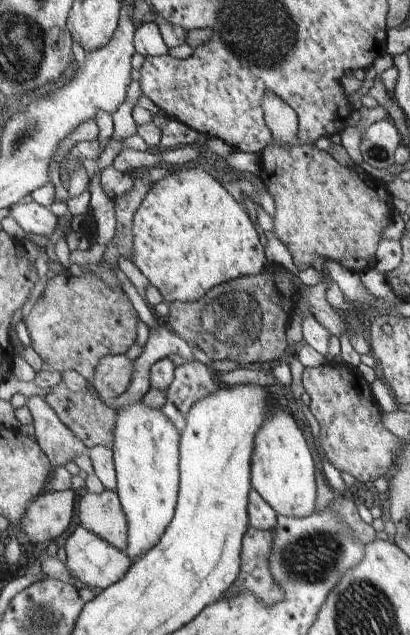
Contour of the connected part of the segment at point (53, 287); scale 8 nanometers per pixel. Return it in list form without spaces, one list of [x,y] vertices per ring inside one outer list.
[[[86,268],[81,276],[72,276],[68,270],[55,275],[43,292],[43,299],[33,304],[30,312],[21,317],[30,337],[30,346],[34,352],[54,371],[76,370],[88,378],[90,383],[96,368],[103,357],[112,354],[126,354],[136,343],[138,322],[141,321],[138,310],[132,305],[130,297],[120,287],[106,285],[98,275]]]

